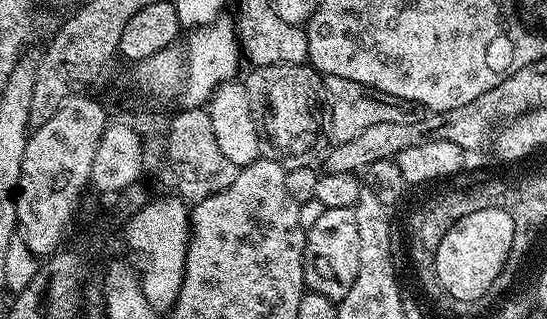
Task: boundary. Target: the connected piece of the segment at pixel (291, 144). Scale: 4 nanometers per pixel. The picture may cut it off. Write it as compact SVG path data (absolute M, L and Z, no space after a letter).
M309 63L273 64L249 71L244 76L248 106L252 106L254 121L264 126L261 137L265 151L278 158L308 155L324 128L323 77Z

